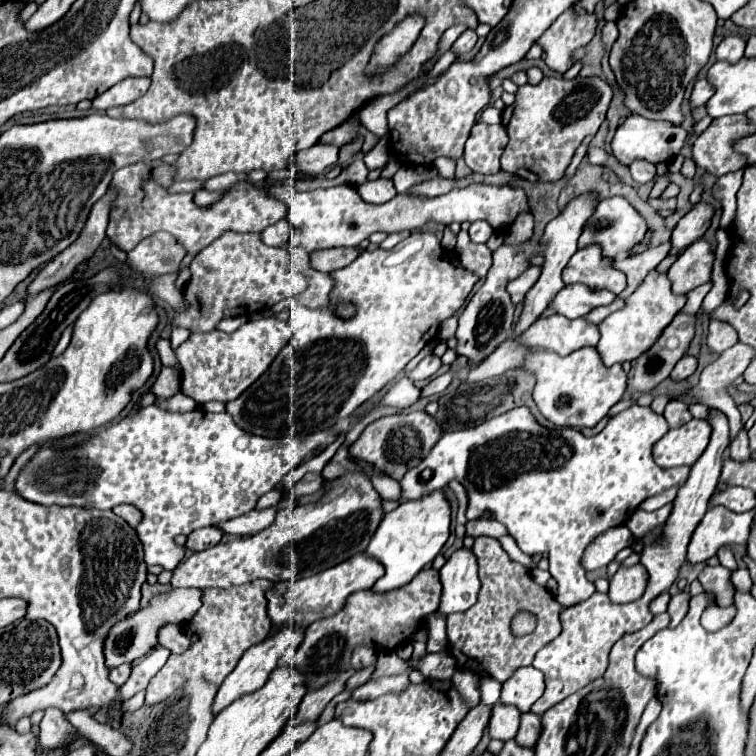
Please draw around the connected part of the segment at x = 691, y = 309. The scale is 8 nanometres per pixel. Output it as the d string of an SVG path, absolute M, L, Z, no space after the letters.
M709 281L709 283L705 283L705 285L701 285L701 287L695 287L693 291L689 291L689 293L687 293L687 303L685 303L683 311L687 311L687 313L695 313L695 311L699 311L701 301L703 301L703 297L709 293L711 287L713 287L713 283Z

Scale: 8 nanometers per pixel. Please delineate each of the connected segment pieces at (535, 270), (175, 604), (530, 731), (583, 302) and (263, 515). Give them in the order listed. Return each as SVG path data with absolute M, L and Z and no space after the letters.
M529 267L529 269L525 269L517 279L509 281L507 291L509 291L511 301L513 301L515 305L523 301L525 293L529 291L529 285L533 285L533 281L537 281L539 275L541 275L541 267Z
M171 589L167 593L155 595L147 607L135 611L133 615L125 617L123 621L119 621L117 625L113 625L107 633L105 639L105 665L107 669L119 667L123 663L133 663L141 657L145 657L153 647L157 647L157 635L159 629L173 623L173 625L185 625L193 619L193 615L197 613L197 609L201 607L201 589Z
M523 713L521 727L519 727L519 733L515 737L517 745L533 749L537 739L539 739L539 733L541 733L541 719L535 717L535 713Z
M577 283L577 285L563 287L563 291L559 291L557 297L553 299L551 307L557 313L565 315L567 319L577 319L577 317L585 317L595 307L609 305L613 301L615 301L615 295L611 291L591 289L587 285Z
M269 507L269 509L263 509L263 511L253 509L249 513L243 513L241 517L221 521L215 527L221 529L223 533L229 533L229 535L253 535L253 533L259 533L259 531L267 529L273 523L275 515L277 515L275 507Z

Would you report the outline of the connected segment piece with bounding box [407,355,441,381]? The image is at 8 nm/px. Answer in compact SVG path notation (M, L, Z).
M427 355L425 359L419 361L419 365L417 365L415 369L411 369L411 371L407 373L407 377L409 377L411 381L421 381L421 379L431 377L439 367L441 367L441 359L435 357L435 355Z

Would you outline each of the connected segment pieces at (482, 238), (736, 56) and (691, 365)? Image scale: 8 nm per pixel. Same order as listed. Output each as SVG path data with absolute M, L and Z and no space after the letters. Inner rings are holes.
M475 221L469 227L469 237L473 243L487 243L487 239L493 235L493 229L485 221Z
M729 35L729 37L725 37L725 39L719 43L719 47L715 49L717 59L719 59L719 61L729 61L729 63L739 61L739 59L743 57L745 46L746 41L743 41L743 37L739 37L739 35Z
M685 355L685 357L675 365L675 369L671 371L671 379L673 379L673 381L683 381L683 379L691 377L691 375L695 373L695 369L697 369L697 359Z

